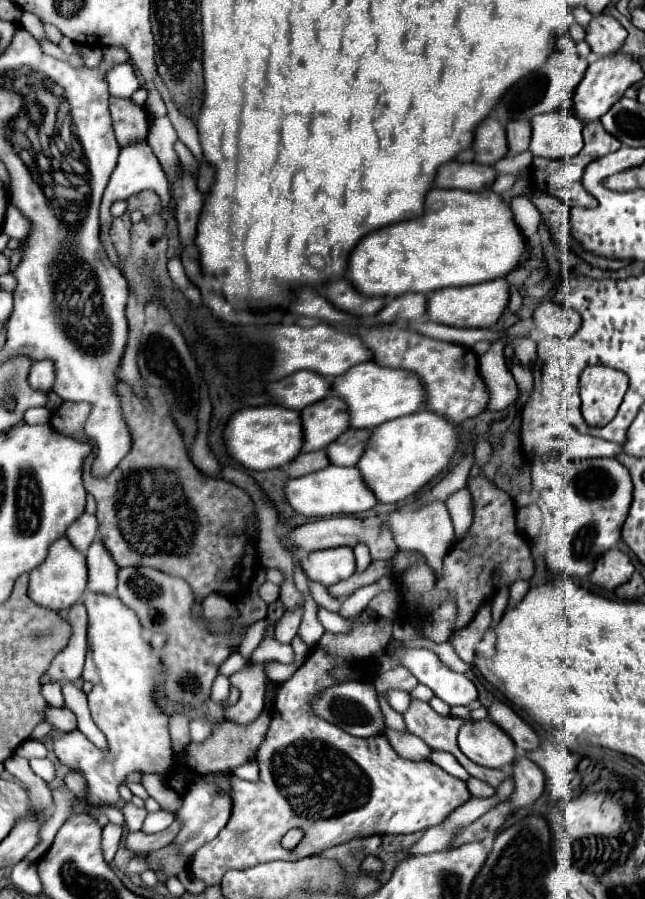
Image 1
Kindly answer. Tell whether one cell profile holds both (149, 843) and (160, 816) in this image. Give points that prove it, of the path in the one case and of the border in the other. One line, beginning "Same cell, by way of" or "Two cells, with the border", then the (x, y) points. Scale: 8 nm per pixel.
Two cells, with the border (142, 830), (147, 834), (164, 832), (164, 829), (170, 827), (177, 820)

